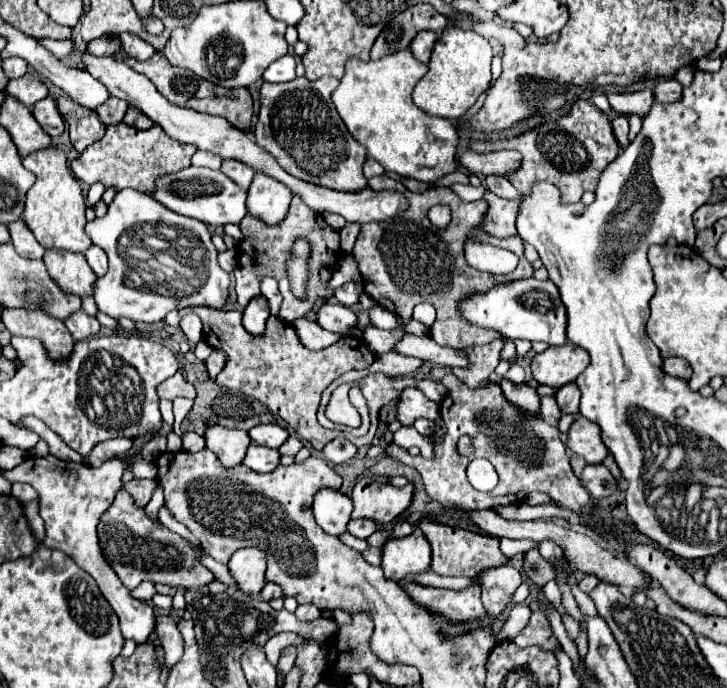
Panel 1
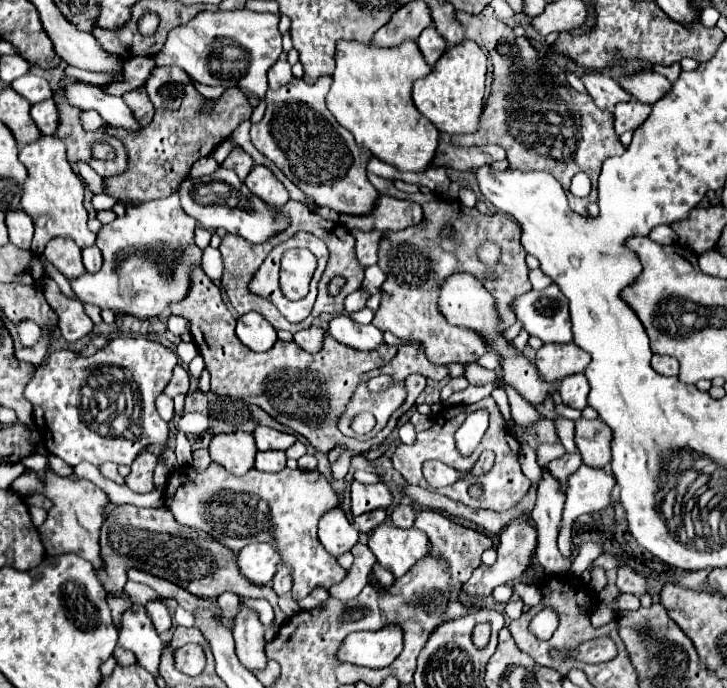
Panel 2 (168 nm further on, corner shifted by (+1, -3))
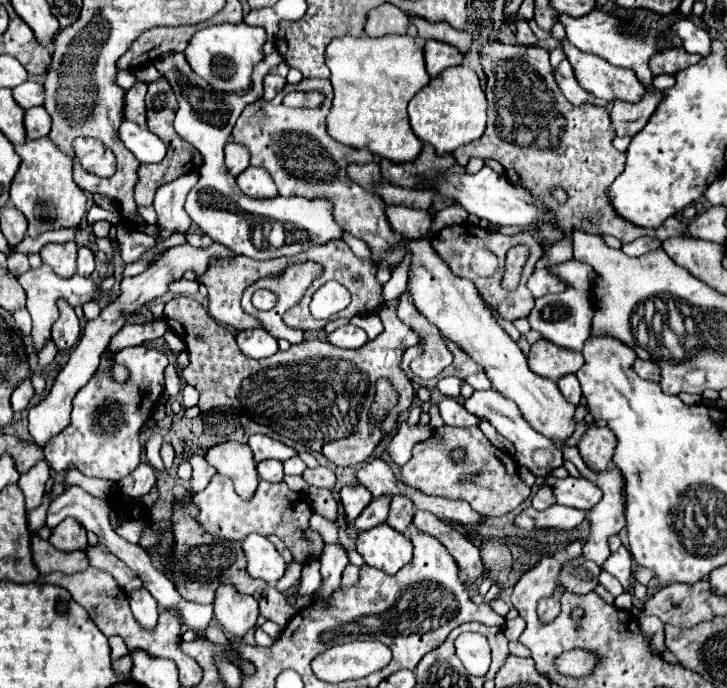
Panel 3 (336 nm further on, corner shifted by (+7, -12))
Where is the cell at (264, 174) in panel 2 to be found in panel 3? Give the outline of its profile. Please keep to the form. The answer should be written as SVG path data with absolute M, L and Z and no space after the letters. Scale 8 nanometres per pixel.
M251 166L237 176L237 186L251 198L273 198L279 194L269 172Z

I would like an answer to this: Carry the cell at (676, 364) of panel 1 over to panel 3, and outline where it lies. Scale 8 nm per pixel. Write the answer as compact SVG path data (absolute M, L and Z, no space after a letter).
M637 360L633 368L635 368L635 372L637 372L641 378L645 378L645 380L649 380L649 382L659 382L659 380L661 380L661 370L659 370L657 364L653 364L653 362Z

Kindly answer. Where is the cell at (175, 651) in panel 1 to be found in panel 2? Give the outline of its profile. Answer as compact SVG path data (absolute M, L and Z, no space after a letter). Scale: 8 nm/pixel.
M153 599L145 605L145 611L149 615L149 619L153 621L157 633L165 633L171 627L171 615L167 611L167 605L163 603L163 599Z

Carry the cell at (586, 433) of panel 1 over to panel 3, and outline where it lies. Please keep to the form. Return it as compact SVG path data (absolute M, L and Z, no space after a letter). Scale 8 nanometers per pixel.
M591 426L579 440L577 448L583 458L583 462L595 470L607 470L611 458L613 458L613 448L615 448L615 434L609 428L595 428Z

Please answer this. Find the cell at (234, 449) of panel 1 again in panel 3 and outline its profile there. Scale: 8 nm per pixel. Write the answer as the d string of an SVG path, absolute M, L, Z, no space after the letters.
M223 442L217 446L211 446L205 454L205 460L223 476L229 476L233 480L235 492L241 498L253 496L259 478L255 470L255 460L251 454L251 448L247 444L239 442Z

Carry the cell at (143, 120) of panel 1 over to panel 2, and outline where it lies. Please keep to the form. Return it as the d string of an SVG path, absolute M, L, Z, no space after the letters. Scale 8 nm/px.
M139 87L139 89L135 89L135 91L125 93L123 99L125 99L125 103L131 107L135 119L139 119L139 123L141 123L143 127L147 127L147 125L151 123L151 119L153 119L153 103L149 101L147 93Z

